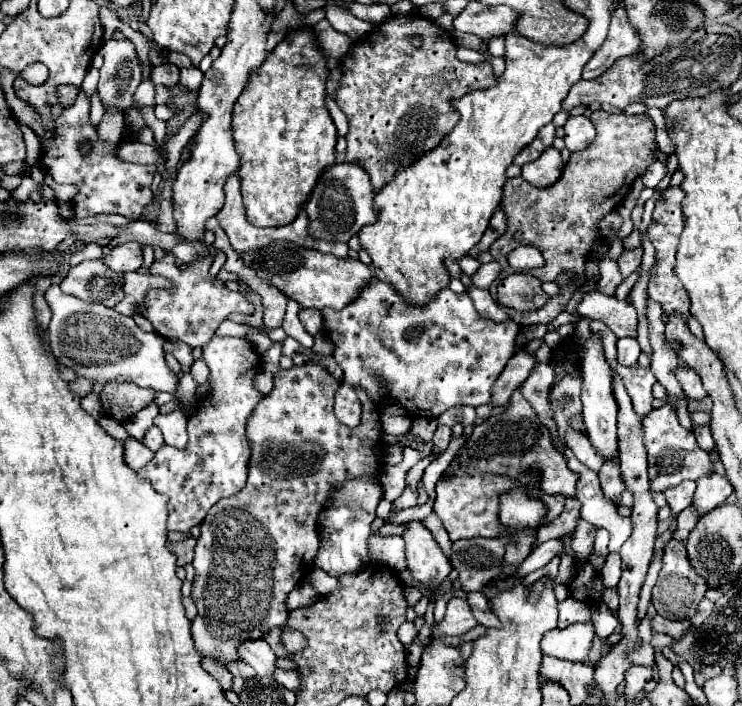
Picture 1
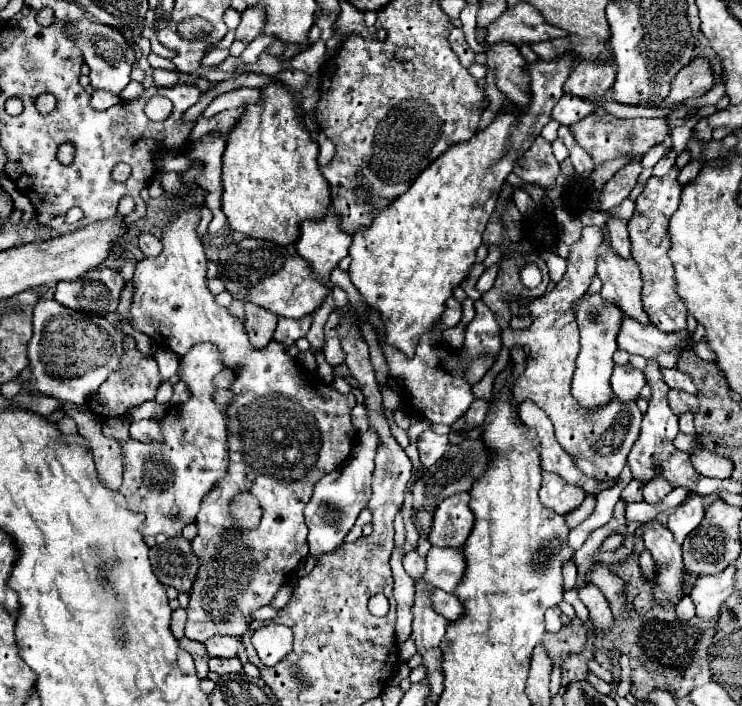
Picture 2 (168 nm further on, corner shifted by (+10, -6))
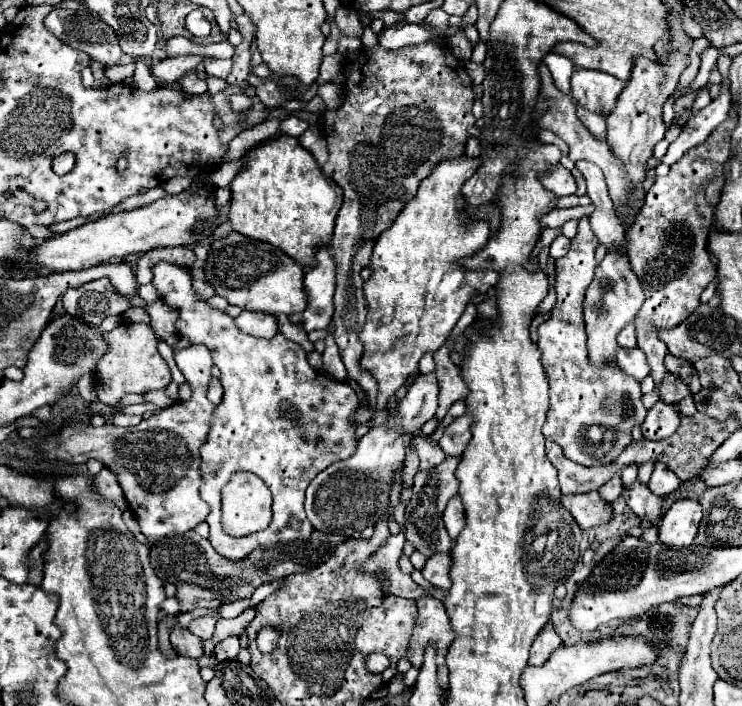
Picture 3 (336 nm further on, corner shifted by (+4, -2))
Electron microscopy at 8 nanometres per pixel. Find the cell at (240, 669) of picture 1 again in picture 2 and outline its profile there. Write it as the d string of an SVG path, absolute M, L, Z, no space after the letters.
M212 657L210 659L210 671L212 673L218 673L218 675L226 675L226 673L242 673L242 663L240 659L218 659L218 657Z

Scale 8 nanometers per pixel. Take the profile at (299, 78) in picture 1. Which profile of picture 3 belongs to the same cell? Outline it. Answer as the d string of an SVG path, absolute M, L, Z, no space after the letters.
M278 135L246 151L244 167L232 179L228 219L236 233L280 247L302 267L314 265L314 247L328 243L334 231L342 193L322 173L316 159L296 137Z

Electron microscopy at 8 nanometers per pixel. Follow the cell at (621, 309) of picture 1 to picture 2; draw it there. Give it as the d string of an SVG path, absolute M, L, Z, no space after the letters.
M624 319L618 335L618 347L630 355L658 359L660 367L676 367L678 357L684 349L688 349L688 339L692 339L692 335L694 333L690 331L662 333L654 323L642 325L634 319Z

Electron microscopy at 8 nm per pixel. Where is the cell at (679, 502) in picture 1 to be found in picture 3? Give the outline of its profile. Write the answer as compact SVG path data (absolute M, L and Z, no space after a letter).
M654 465L654 473L652 473L648 487L654 495L664 497L680 487L680 479L666 465Z

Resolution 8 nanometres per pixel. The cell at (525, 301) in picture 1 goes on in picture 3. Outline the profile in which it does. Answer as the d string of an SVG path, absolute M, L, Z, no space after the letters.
M582 217L570 251L562 259L556 259L556 303L550 317L538 325L538 349L542 351L542 365L550 383L550 409L544 435L554 439L568 459L584 467L602 467L616 461L632 443L632 429L646 417L640 383L626 379L614 363L610 367L590 367L588 363L582 301L594 277L596 247L598 239L590 229L590 221Z

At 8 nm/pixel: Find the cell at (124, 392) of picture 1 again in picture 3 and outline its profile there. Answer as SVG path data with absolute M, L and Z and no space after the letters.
M122 321L114 331L106 333L106 341L108 353L98 361L98 375L94 383L98 401L106 405L116 405L128 393L148 393L152 389L162 389L172 381L168 363L160 357L156 349L158 337L154 335L150 325Z

